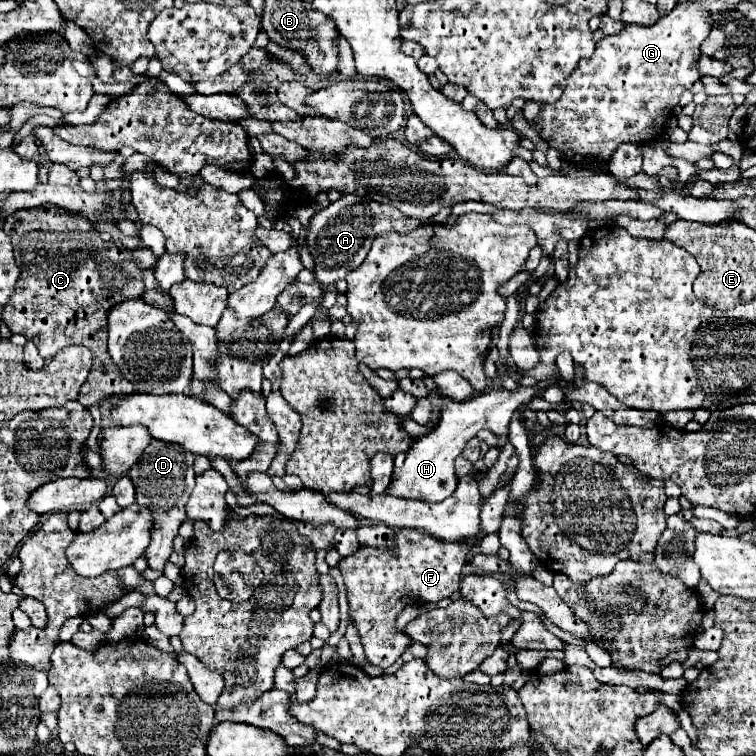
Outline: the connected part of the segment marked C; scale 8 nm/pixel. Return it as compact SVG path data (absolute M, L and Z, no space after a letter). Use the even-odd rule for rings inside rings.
M56 205L16 211L6 217L4 231L10 233L20 267L16 295L8 299L2 311L8 329L32 339L44 357L52 357L68 345L86 345L92 351L94 365L78 393L78 401L84 407L134 393L132 383L122 377L108 355L106 321L112 307L126 299L142 297L146 291L140 269L156 265L158 259L152 251L144 245L136 251L118 249L114 243L102 241L88 221Z

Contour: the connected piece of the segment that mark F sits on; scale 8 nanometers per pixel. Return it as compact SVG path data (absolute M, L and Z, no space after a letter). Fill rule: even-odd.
M396 531L396 553L374 547L360 547L354 555L348 555L340 561L340 573L344 577L344 585L348 591L350 611L354 611L354 621L358 625L358 633L362 637L366 659L380 669L388 669L412 643L404 633L396 631L396 611L402 611L406 605L416 601L440 601L450 597L460 589L460 575L466 565L466 555L472 547L456 547L456 543L440 543L440 539L432 539L432 535L424 535L424 531Z

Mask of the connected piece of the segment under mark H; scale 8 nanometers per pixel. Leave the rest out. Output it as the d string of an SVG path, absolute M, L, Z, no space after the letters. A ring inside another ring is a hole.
M424 377L422 381L432 395L442 399L438 423L426 435L416 437L408 451L398 453L394 457L394 475L392 475L392 483L388 487L388 493L396 495L396 497L438 503L440 499L446 499L448 495L452 495L452 491L456 491L458 477L454 471L454 459L462 453L464 445L482 429L488 429L488 431L500 435L500 443L497 447L504 445L508 441L508 423L511 421L512 413L520 405L526 405L534 397L542 395L546 387L556 383L556 377L548 377L544 381L538 381L536 385L530 385L530 387L516 387L512 391L508 391L504 387L498 387L498 389L494 387L488 393L480 393L480 395L466 399L466 401L452 401L452 399L440 395L432 377Z

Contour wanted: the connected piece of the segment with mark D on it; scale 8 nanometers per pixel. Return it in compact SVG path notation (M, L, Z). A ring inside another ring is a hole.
M152 439L148 451L144 451L144 455L132 467L132 471L128 471L136 487L136 503L152 509L152 513L156 515L152 541L148 545L148 551L144 551L144 555L148 557L150 569L156 569L156 571L164 569L164 563L172 553L172 541L178 535L178 527L186 521L184 507L194 487L192 465L194 465L194 455L186 455L184 447L180 447L178 443L160 443Z

